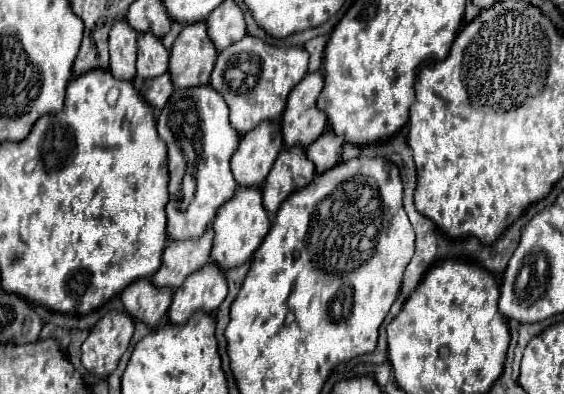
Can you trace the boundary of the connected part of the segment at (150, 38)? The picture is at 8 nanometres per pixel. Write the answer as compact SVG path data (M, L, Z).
M150 31L138 35L136 67L138 67L140 79L152 79L152 77L164 75L168 71L168 57L170 57L168 49Z

